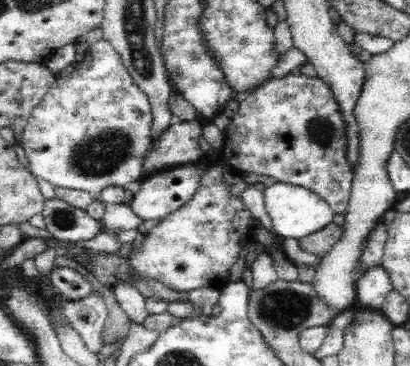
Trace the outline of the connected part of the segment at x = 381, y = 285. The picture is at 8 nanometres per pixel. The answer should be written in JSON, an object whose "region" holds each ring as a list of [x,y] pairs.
{"region":[[[382,262],[361,272],[355,285],[357,304],[373,311],[379,310],[389,291],[394,289]]]}

